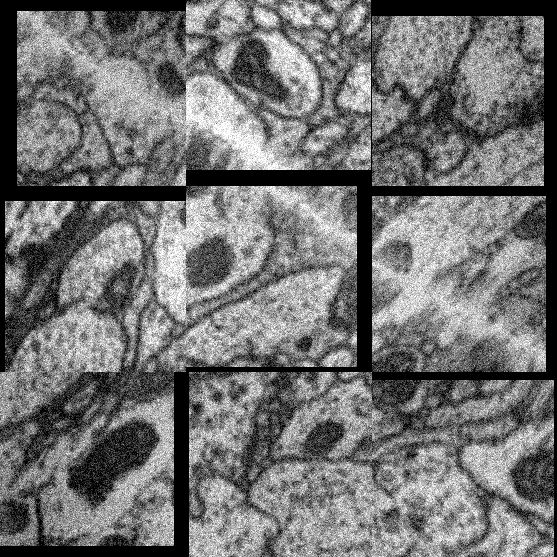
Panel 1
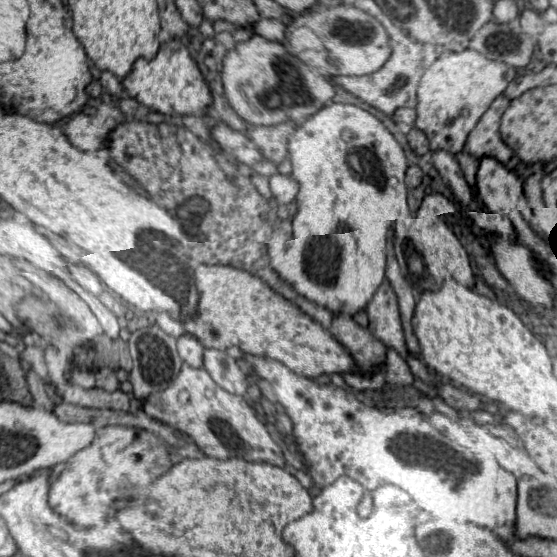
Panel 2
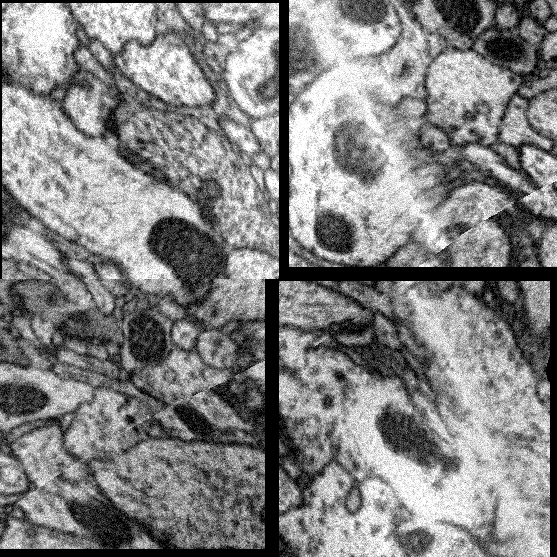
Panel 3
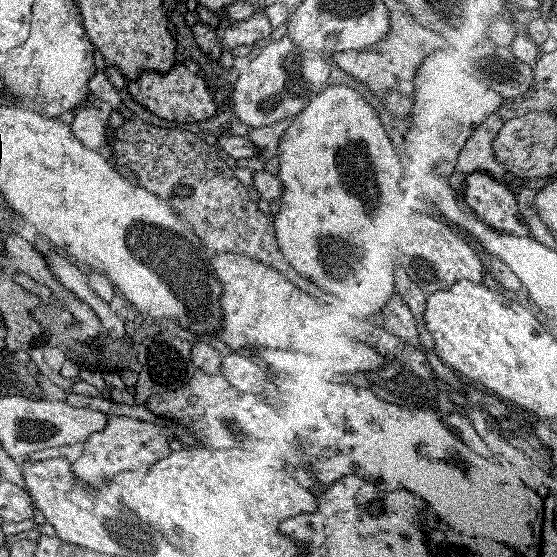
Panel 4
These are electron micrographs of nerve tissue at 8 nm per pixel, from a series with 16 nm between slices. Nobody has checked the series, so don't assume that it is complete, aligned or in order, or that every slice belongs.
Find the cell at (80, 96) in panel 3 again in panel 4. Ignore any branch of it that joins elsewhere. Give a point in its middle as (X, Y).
(88, 124)

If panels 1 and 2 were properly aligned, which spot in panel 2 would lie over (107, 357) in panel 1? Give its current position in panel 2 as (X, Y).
(434, 337)

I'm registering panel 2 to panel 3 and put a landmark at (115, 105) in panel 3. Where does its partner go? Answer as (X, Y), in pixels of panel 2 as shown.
(115, 124)

